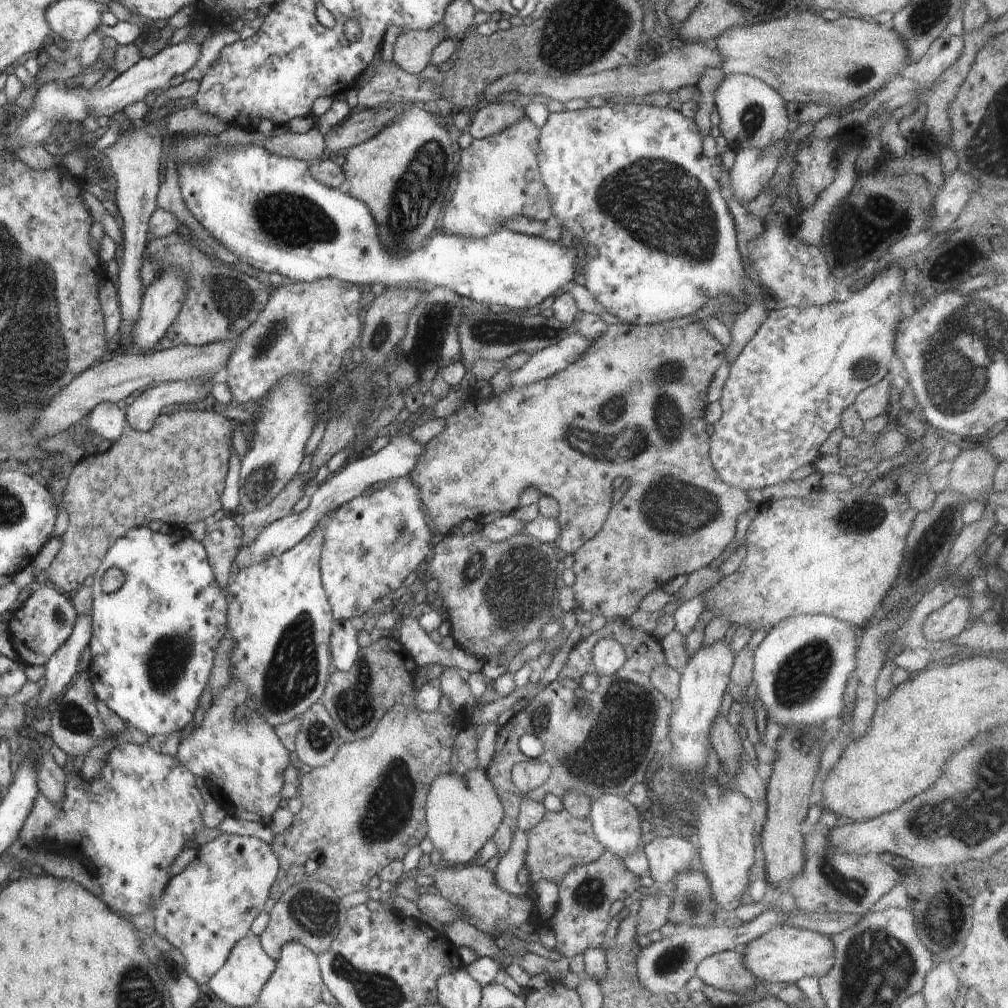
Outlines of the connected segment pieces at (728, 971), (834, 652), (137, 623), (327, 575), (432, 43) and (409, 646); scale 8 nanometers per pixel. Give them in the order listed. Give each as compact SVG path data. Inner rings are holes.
M739 951L713 954L697 966L696 976L714 988L734 994L744 993L754 986L757 978L746 970L742 958Z
M805 614L795 617L788 617L787 619L780 620L776 626L773 626L768 634L762 639L762 642L753 651L752 658L754 660L753 680L756 684L757 699L762 702L762 706L766 709L767 718L778 722L782 729L788 726L806 727L806 728L820 728L824 727L830 718L842 716L844 712L844 692L846 692L846 684L852 677L852 672L856 668L856 636L851 625L847 622L838 620L837 618L825 614Z
M148 527L135 528L122 536L110 548L105 562L93 574L91 590L93 596L91 608L92 638L90 639L90 644L88 644L91 652L91 661L85 669L90 676L96 699L102 700L114 714L118 714L124 720L127 726L132 726L146 737L151 737L155 734L169 735L172 732L182 731L186 724L193 719L194 712L198 708L200 696L209 681L218 644L220 644L222 636L226 634L228 616L226 597L223 595L222 589L216 584L204 545L200 541L194 540L186 530L178 530L174 534L162 534L162 532L154 532ZM108 568L119 568L124 572L124 578L126 578L122 587L112 593L105 593L102 590L102 576L104 576L105 570Z
M400 477L388 481L380 490L370 494L360 494L332 511L324 526L324 542L320 551L321 582L328 596L334 620L362 617L374 603L394 590L398 590L410 572L414 572L430 551L430 543L435 535L424 514L423 502L418 488L410 477Z
M410 30L402 32L393 46L393 60L410 74L421 73L430 64L432 52L445 39L445 32Z
M405 615L400 620L395 637L408 651L417 666L426 667L440 664L443 667L456 666L468 672L480 672L486 659L464 652L455 646L452 650L445 649L435 635L426 632L418 622L419 618Z

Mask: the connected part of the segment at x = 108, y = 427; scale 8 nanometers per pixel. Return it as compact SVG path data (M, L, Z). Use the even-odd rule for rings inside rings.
M100 403L89 412L89 419L84 427L92 436L106 438L114 442L128 428L124 411L116 403Z

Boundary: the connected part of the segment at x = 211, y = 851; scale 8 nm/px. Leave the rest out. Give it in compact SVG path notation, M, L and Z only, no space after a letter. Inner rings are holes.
M222 833L212 842L197 846L196 850L196 858L180 874L170 878L162 902L152 914L156 933L178 948L186 961L188 976L204 984L224 966L234 945L249 935L254 919L263 911L270 896L280 868L272 847L256 837Z

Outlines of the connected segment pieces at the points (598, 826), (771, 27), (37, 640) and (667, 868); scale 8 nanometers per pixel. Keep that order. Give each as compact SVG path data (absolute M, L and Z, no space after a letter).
M602 794L591 805L589 817L594 836L605 850L622 859L632 850L638 850L643 833L632 803L616 795Z
M802 6L796 14L780 19L768 19L748 26L734 26L718 36L712 43L722 56L724 74L748 74L769 84L786 102L802 104L828 104L842 111L860 98L883 93L884 84L892 76L903 75L908 62L908 52L902 38L892 30L883 30L876 19L862 19L843 14L836 20L825 19L821 13Z
M42 585L33 589L23 605L10 613L8 635L15 654L25 666L40 666L53 658L53 654L73 634L77 610L70 597L54 588Z
M676 835L655 837L644 847L649 862L649 875L658 883L672 880L678 872L694 864L694 850L697 849L689 840Z

